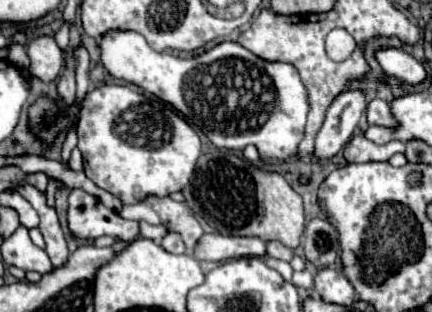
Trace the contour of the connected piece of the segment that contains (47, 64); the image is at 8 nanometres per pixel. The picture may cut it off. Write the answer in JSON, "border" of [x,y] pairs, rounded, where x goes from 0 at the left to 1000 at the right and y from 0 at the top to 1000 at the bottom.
{"border":[[[86,119],[76,125],[67,144],[63,144],[63,170],[67,170],[67,189],[72,189],[72,208],[67,208],[67,234],[95,260],[127,260],[141,234],[141,215],[146,215],[146,170],[137,157],[137,144],[127,138],[123,119]]]}

